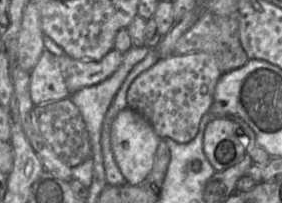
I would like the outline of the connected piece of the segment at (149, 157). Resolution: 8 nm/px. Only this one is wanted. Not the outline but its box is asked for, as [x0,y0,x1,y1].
[111,107,161,185]

